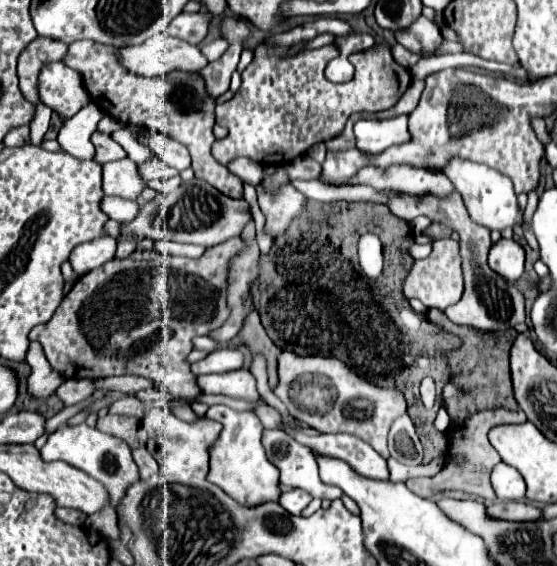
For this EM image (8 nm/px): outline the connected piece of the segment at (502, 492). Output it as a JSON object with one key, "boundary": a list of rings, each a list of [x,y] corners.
{"boundary":[[[499,462],[491,472],[491,484],[499,500],[525,500],[525,480],[509,464]]]}

